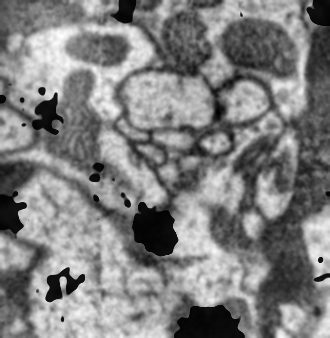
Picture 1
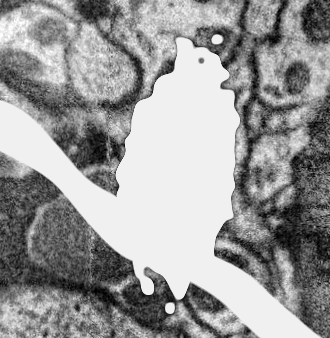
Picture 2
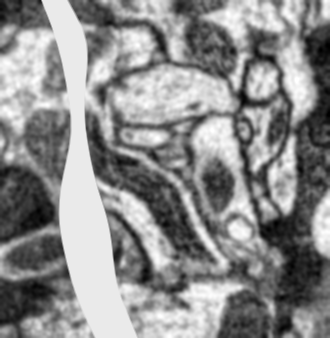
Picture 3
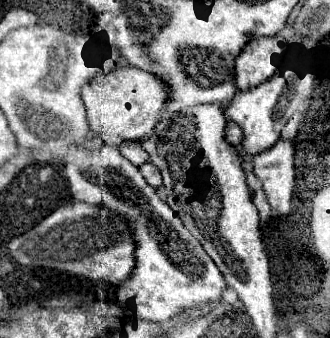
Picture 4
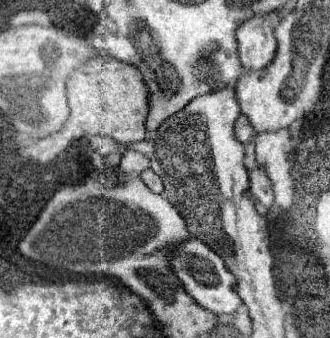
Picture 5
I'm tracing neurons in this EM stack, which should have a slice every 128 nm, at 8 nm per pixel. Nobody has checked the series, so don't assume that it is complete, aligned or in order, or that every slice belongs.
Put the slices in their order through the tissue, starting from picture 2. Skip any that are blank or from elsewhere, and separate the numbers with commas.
2, 5, 4, 3, 1

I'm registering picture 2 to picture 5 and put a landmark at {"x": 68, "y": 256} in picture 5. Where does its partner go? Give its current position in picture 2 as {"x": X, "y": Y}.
{"x": 61, "y": 267}

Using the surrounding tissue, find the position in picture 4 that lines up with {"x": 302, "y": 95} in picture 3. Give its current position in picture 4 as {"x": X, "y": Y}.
{"x": 299, "y": 96}

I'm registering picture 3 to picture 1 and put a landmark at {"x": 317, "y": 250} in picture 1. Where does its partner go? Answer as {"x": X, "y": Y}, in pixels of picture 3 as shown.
{"x": 324, "y": 248}

